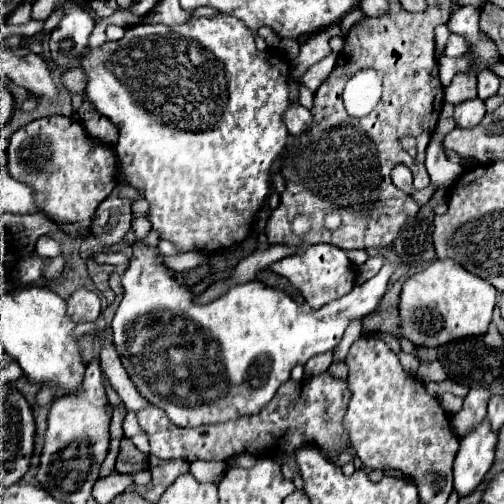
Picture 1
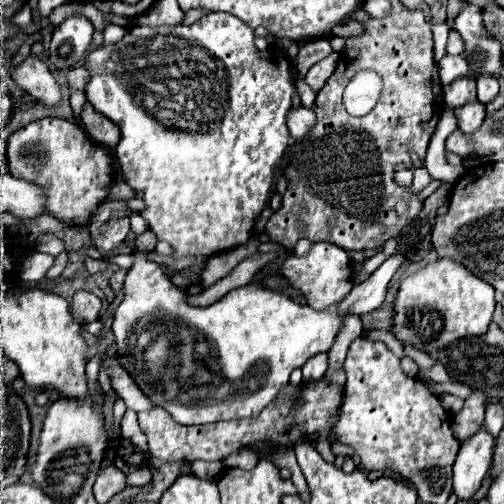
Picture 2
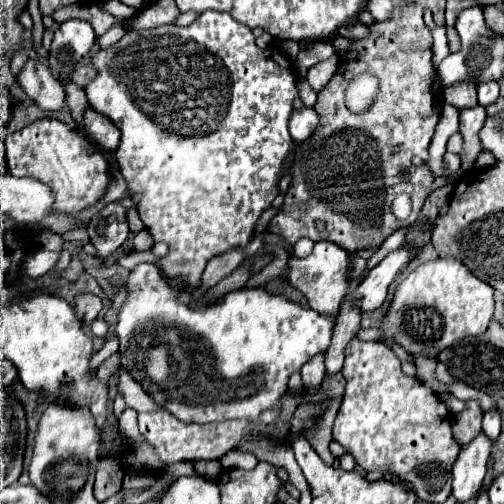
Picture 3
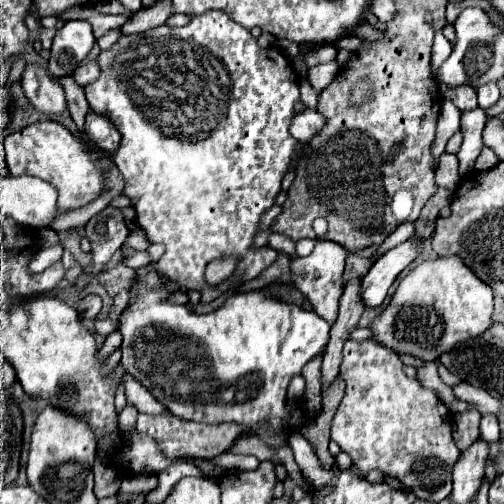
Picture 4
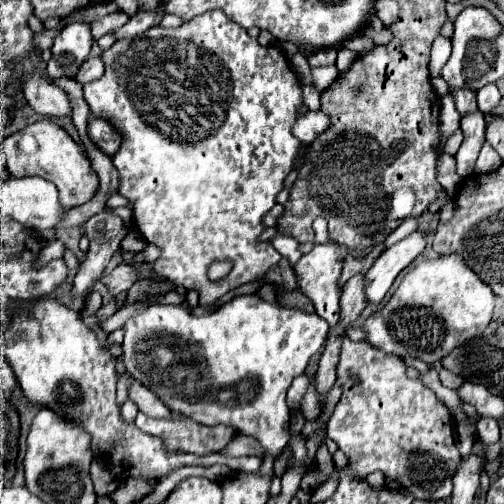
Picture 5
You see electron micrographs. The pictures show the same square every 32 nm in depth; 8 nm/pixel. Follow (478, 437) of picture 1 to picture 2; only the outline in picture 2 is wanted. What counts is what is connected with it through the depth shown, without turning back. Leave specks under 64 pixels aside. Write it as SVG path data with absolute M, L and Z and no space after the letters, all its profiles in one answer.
M484 428L462 442L454 462L454 494L458 496L458 500L470 500L478 492L490 468L492 448L494 440Z

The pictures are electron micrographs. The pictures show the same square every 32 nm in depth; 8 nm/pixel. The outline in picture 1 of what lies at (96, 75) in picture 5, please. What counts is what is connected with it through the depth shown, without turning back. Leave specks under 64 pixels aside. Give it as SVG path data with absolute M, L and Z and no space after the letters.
M70 68L66 74L64 74L64 86L70 90L70 92L78 92L82 94L84 88L86 88L86 82L88 82L88 76L82 68Z

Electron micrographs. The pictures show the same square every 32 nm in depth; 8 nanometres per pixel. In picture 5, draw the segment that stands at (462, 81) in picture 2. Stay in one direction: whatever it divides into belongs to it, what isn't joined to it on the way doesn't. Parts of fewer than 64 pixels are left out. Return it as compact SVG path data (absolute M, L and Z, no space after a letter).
M456 88L452 92L454 92L454 100L456 100L456 110L460 112L460 116L478 110L478 106L476 106L476 94L474 92L470 92L466 88L464 90Z

